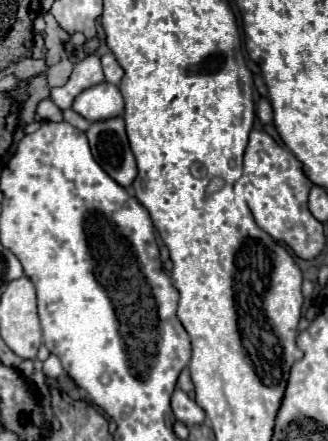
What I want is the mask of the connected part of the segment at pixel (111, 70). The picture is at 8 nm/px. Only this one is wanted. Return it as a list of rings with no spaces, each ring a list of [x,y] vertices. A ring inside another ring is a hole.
[[[113,53],[103,55],[103,57],[101,57],[101,63],[103,63],[105,81],[107,81],[107,83],[113,83],[113,85],[119,85],[121,79],[123,79],[123,75],[125,75],[125,71],[123,71],[123,67],[117,63],[115,55],[113,55]]]

